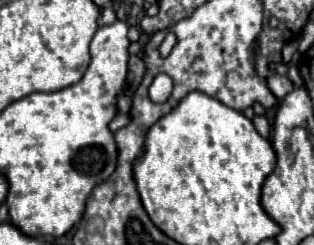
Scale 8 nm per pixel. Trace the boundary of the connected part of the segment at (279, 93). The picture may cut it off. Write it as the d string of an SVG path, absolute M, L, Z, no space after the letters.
M271 75L267 79L267 85L277 99L283 99L287 93L291 93L295 89L295 85L291 83L291 79L287 75Z

